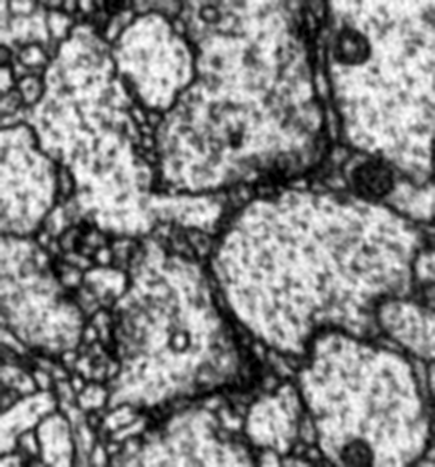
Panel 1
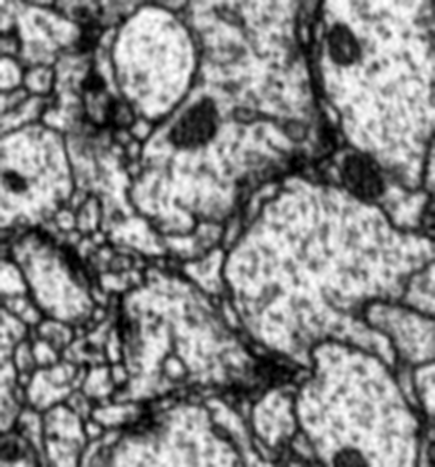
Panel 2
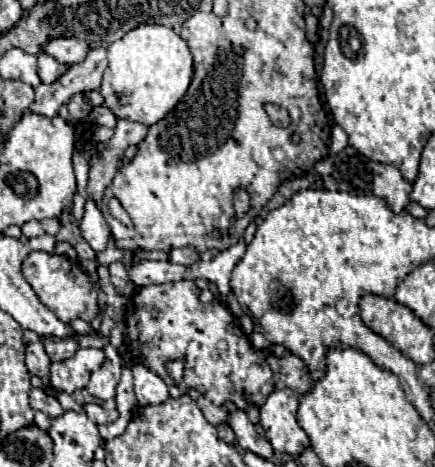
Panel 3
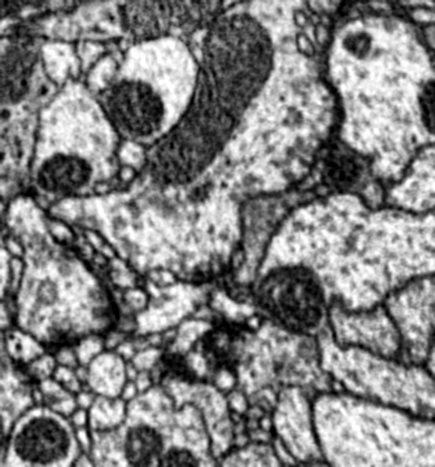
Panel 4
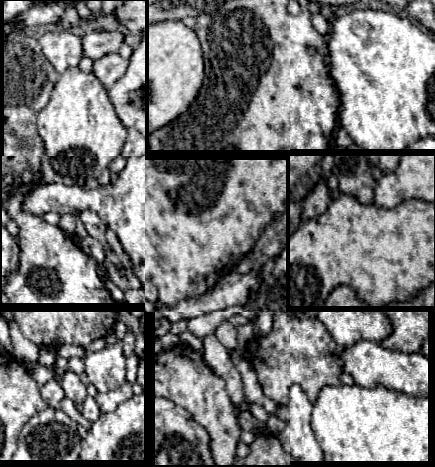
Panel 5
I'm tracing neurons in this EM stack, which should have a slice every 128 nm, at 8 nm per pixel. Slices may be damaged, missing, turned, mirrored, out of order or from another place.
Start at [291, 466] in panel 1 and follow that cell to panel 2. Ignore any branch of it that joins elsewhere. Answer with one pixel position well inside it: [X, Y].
[268, 454]

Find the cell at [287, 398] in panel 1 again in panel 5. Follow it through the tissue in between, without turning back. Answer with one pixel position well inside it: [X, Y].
[296, 437]

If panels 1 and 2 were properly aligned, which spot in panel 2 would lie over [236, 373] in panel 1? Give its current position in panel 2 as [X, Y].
[233, 377]

